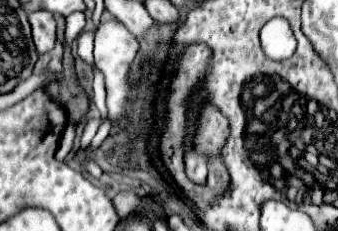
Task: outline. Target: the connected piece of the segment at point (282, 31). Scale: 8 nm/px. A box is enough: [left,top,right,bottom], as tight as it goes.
[260,17,297,60]

